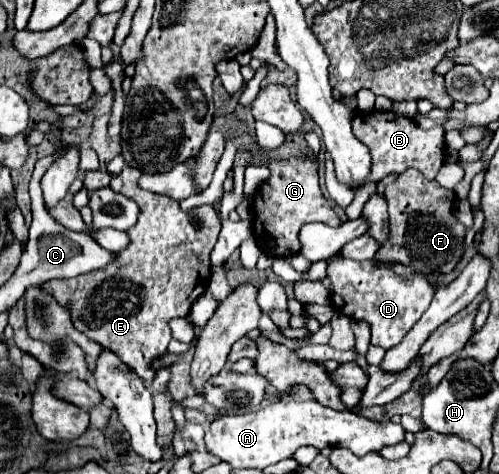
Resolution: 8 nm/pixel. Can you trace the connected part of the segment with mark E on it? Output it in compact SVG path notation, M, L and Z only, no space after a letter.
M125 167L111 183L113 191L131 197L141 207L137 225L127 231L131 243L117 253L117 263L73 279L51 279L41 283L39 289L59 305L69 301L77 331L103 347L113 347L129 369L151 381L155 377L153 363L167 351L171 341L169 319L183 317L191 307L191 295L199 297L205 291L209 253L217 243L221 221L215 205L183 211L179 201L169 195L141 189L141 175L135 167Z

